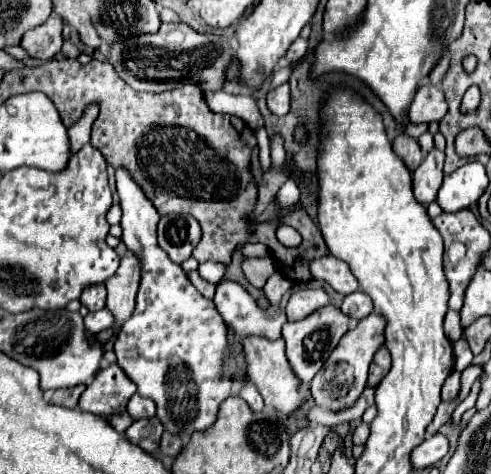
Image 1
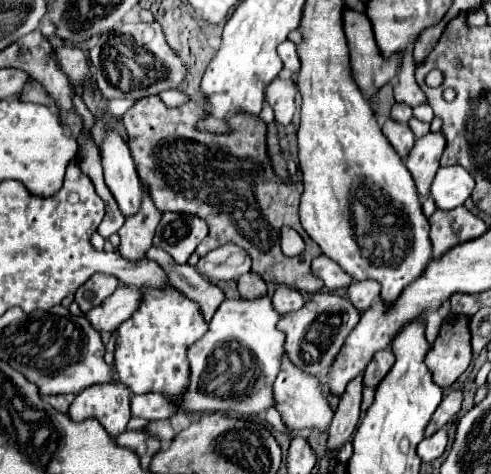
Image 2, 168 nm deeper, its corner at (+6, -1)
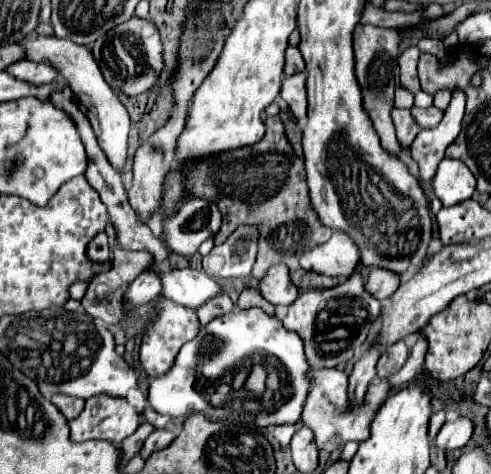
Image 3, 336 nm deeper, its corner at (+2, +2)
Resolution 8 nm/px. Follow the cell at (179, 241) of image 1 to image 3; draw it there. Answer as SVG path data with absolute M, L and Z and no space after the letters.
M206 199L184 201L178 211L162 221L162 235L172 253L192 257L198 247L210 239L222 223L218 207Z

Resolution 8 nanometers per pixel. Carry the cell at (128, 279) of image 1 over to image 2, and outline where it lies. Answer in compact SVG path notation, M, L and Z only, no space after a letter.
M142 188L142 204L140 210L132 216L126 216L124 226L120 228L120 254L128 260L140 260L146 254L146 248L152 246L154 230L162 218L162 212L150 200L146 188Z

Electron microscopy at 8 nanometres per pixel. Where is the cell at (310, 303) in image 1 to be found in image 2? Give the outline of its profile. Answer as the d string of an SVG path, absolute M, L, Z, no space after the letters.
M278 286L274 296L272 296L272 308L276 312L280 312L280 314L294 312L294 310L302 308L304 302L306 302L306 298L298 290L294 290L290 286Z

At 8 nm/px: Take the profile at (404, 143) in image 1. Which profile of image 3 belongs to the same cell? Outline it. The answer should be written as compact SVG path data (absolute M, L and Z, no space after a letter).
M392 109L392 119L394 119L394 125L396 125L398 143L402 145L402 149L408 149L412 145L414 137L418 135L420 127L416 125L414 117L410 117L410 113L402 111L402 109Z

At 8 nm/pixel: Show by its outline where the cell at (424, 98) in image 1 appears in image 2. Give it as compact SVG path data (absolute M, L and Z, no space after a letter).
M406 52L402 56L402 66L400 66L400 72L398 72L398 82L394 86L394 96L396 96L396 102L404 102L408 106L418 106L418 104L424 104L426 96L424 92L418 88L416 80L414 80L414 58L412 58L412 52Z

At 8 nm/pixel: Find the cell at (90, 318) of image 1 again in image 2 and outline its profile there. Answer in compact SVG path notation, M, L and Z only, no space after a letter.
M120 286L100 306L92 308L86 314L86 318L100 332L112 332L138 310L140 302L142 302L142 290L130 288L130 286Z

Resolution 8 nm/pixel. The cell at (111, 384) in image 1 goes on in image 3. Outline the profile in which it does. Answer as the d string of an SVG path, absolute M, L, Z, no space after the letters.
M98 397L86 399L82 413L70 421L70 437L74 441L106 439L120 445L140 425L136 409L124 397Z

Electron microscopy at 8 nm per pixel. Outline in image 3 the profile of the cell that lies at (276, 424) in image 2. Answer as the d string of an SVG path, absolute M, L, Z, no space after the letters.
M276 425L276 427L274 427L274 437L278 439L278 443L280 443L282 447L286 447L286 445L290 443L292 435L296 433L296 429L298 429L298 425Z

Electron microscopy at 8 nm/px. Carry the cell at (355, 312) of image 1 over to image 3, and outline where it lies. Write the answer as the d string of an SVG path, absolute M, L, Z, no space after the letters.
M372 269L366 277L366 291L372 295L372 297L378 297L378 299L388 299L396 289L398 289L398 283L400 283L400 277L394 275L392 271L386 271L386 269Z

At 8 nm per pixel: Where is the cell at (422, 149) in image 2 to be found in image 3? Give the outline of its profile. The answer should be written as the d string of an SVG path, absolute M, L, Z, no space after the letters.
M454 91L450 107L444 111L444 119L436 125L436 129L422 129L416 135L410 151L412 159L418 163L422 181L430 181L436 175L436 167L442 161L446 147L458 137L464 103L466 95L462 91Z

